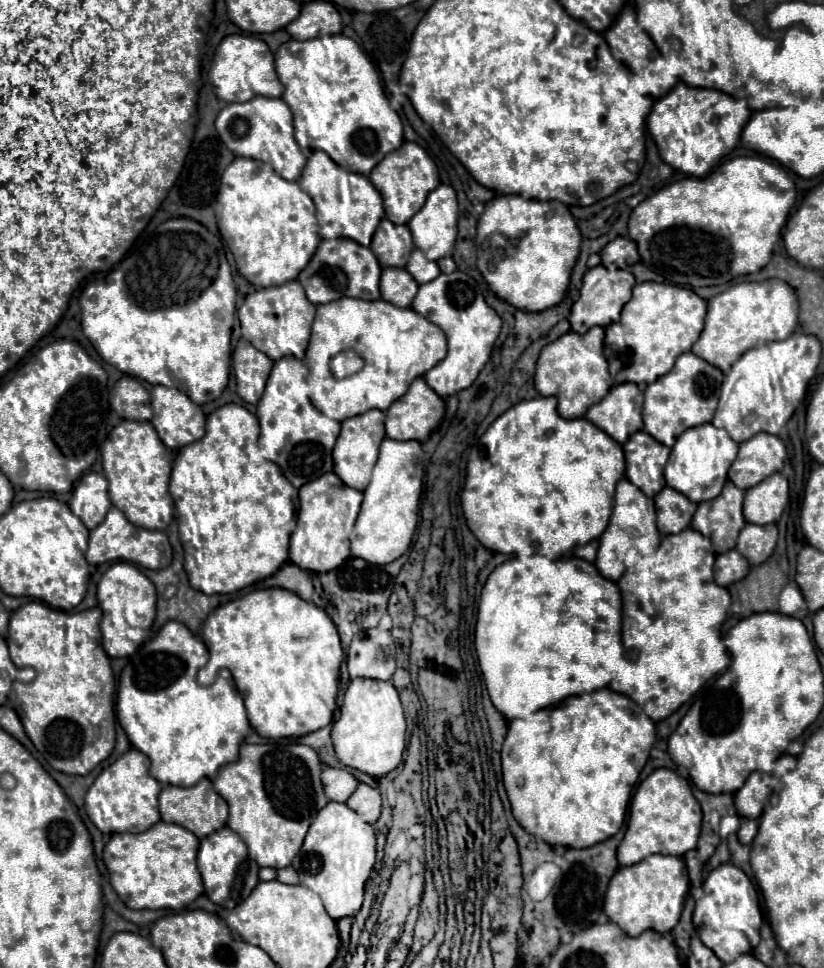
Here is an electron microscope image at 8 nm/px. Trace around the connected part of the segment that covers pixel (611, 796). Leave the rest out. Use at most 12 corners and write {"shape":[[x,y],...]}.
{"shape":[[610,688],[512,720],[514,818],[588,848],[624,824],[656,725]]}

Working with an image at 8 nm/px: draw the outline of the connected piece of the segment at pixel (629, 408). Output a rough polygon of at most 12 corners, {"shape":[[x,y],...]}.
{"shape":[[624,382],[586,418],[624,444],[642,430],[642,392]]}

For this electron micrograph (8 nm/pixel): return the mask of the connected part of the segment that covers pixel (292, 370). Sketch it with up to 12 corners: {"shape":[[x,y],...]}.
{"shape":[[304,358],[274,362],[258,448],[294,488],[332,472],[340,424],[312,406]]}

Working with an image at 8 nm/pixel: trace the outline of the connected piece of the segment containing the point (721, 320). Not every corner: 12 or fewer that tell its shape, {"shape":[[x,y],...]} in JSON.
{"shape":[[742,282],[708,300],[692,352],[722,372],[784,340],[798,300],[786,282]]}

